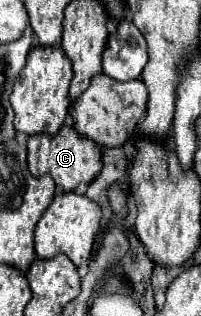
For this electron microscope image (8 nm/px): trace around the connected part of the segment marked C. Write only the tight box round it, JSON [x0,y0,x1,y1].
[28,127,102,191]

